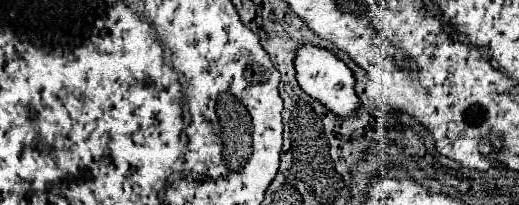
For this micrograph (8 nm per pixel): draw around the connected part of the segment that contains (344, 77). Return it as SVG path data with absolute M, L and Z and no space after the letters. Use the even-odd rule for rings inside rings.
M306 44L296 52L294 66L300 88L304 88L304 92L318 100L328 112L332 112L338 118L350 118L356 114L356 110L360 108L360 98L356 94L356 78L352 70L334 56L334 52Z

